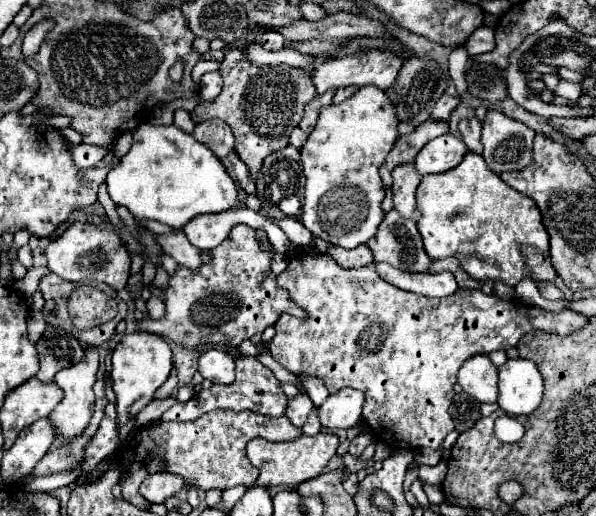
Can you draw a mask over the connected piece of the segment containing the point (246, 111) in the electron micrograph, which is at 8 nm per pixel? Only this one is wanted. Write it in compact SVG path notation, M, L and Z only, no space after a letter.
M244 49L226 51L224 61L220 63L220 73L224 79L224 89L216 99L200 101L192 111L194 123L202 123L208 117L224 119L234 137L236 137L236 153L248 165L252 177L262 167L262 161L288 145L290 131L300 123L304 115L304 107L314 99L316 89L310 75L302 69L288 65L252 65Z

